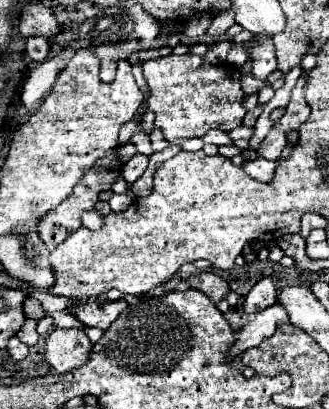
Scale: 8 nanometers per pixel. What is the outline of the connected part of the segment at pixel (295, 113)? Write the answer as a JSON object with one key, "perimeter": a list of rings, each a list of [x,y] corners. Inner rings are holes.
{"perimeter":[[[303,73],[297,83],[296,88],[292,90],[292,102],[290,106],[286,108],[286,114],[274,124],[274,128],[280,128],[284,132],[292,132],[292,130],[300,130],[300,124],[304,124],[310,116],[311,109],[304,102],[304,96],[302,96],[302,88],[306,84],[306,73]]]}

